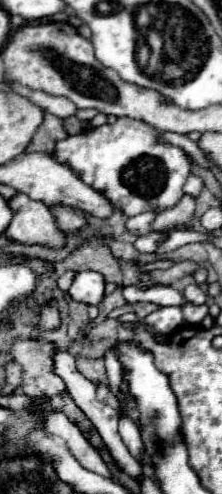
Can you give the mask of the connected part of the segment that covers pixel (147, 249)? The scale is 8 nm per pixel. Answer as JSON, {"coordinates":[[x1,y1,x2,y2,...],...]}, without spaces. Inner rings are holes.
{"coordinates":[[152,232,152,234,146,234,144,238,138,238,138,240,134,242,134,248,136,248,140,254,150,254,150,252,156,250,156,246,160,244,160,240,162,240,162,236,160,236,158,232]]}

